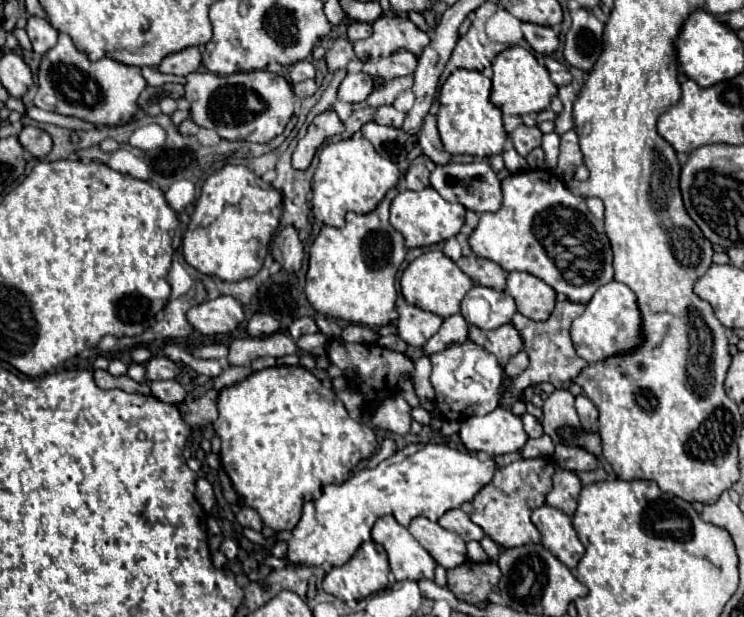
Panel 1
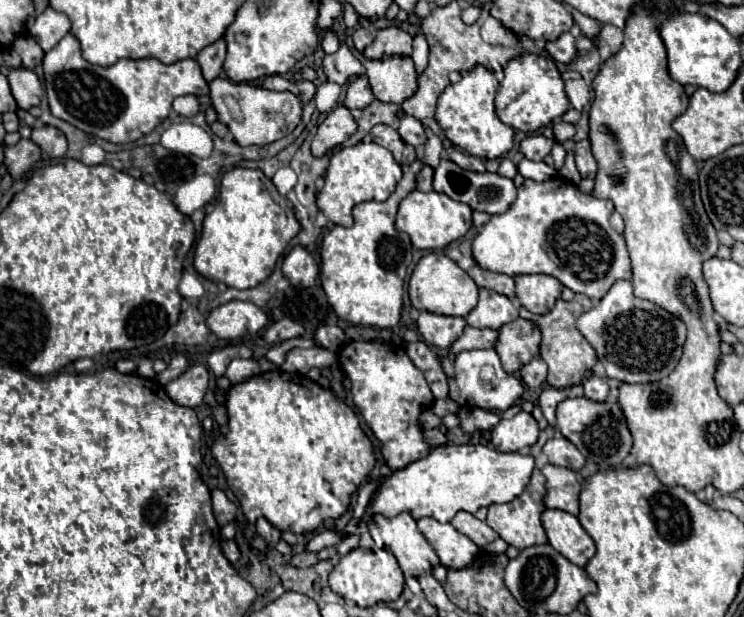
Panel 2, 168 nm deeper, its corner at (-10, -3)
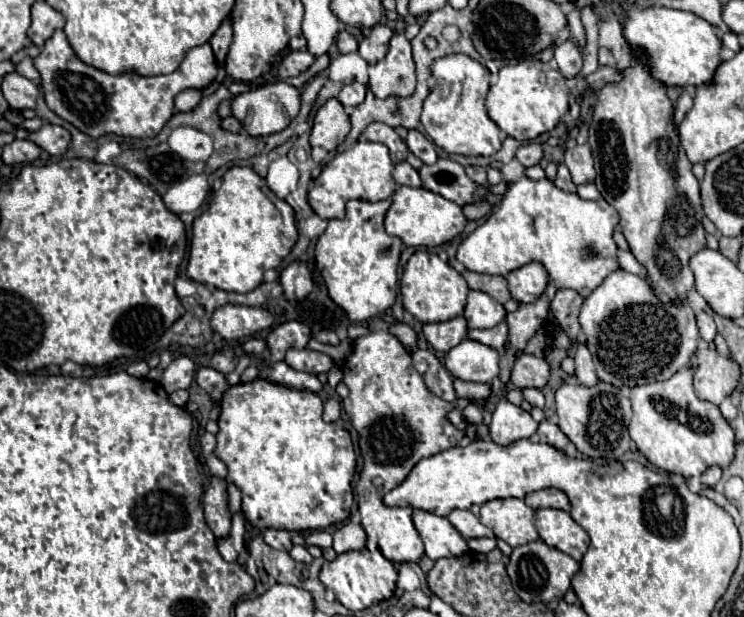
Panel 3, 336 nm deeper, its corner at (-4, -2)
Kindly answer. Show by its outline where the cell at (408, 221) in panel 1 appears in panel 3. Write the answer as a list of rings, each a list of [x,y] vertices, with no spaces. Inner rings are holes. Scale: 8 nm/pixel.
[[[398,187],[392,195],[392,205],[386,211],[384,227],[388,235],[400,237],[404,245],[408,247],[438,247],[452,237],[460,235],[464,231],[466,217],[462,213],[462,207],[444,199],[438,193],[432,193],[424,187]]]

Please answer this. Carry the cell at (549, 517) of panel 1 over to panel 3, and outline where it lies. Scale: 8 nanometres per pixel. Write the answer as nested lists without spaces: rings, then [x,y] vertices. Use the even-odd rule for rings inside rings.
[[[536,509],[534,525],[540,539],[560,549],[562,553],[574,557],[576,561],[582,559],[590,545],[588,533],[566,513],[560,509]]]

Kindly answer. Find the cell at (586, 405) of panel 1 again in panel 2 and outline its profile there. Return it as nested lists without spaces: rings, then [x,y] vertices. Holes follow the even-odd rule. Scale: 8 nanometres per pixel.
[[[590,376],[590,378],[586,378],[584,382],[582,382],[582,386],[584,386],[584,396],[588,398],[588,400],[596,400],[596,402],[604,402],[606,400],[606,396],[608,396],[608,384],[604,382],[604,380],[600,380],[598,376]]]

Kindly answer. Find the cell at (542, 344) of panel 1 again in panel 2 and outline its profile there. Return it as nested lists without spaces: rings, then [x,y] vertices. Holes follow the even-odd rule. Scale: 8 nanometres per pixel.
[[[576,294],[572,302],[564,302],[562,298],[558,298],[554,310],[550,310],[545,315],[532,314],[528,310],[520,308],[520,316],[535,322],[541,332],[540,358],[548,364],[546,384],[550,384],[552,388],[568,388],[574,384],[582,384],[584,376],[588,376],[588,372],[596,364],[596,352],[592,350],[592,346],[586,342],[586,338],[582,338],[580,330],[576,328],[578,316],[590,308],[592,308],[592,300],[584,294]]]

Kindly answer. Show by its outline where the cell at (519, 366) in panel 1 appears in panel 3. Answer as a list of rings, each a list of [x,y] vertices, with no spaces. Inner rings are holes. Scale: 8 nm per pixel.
[[[524,353],[522,357],[518,357],[514,361],[510,381],[518,389],[524,389],[524,387],[542,389],[550,379],[550,371],[552,371],[552,367],[546,363],[546,359]]]

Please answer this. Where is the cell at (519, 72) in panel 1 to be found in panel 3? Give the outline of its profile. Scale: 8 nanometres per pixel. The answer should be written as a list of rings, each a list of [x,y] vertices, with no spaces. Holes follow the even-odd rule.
[[[528,59],[516,65],[502,67],[498,81],[490,87],[486,97],[488,117],[516,141],[530,141],[542,133],[552,131],[560,119],[568,113],[568,87],[560,71],[552,69],[548,63]]]

